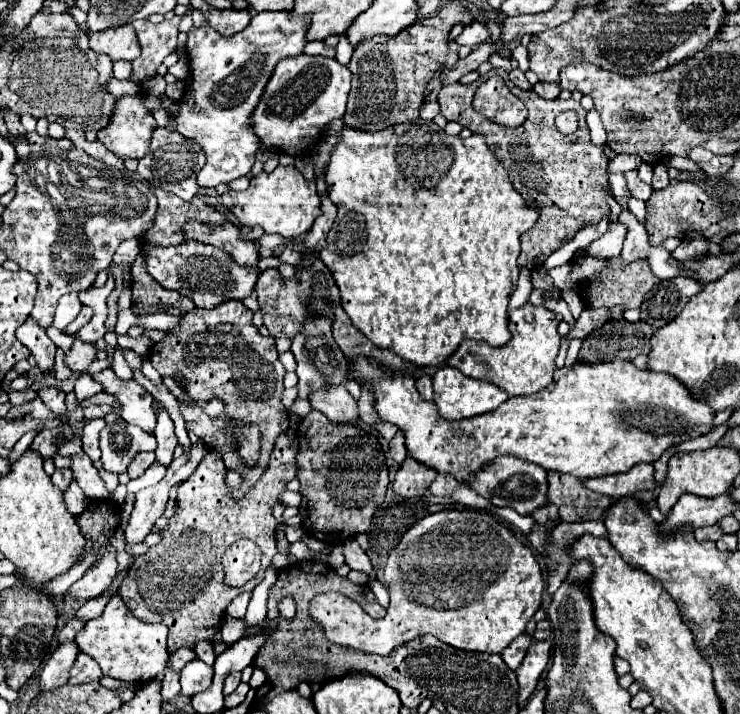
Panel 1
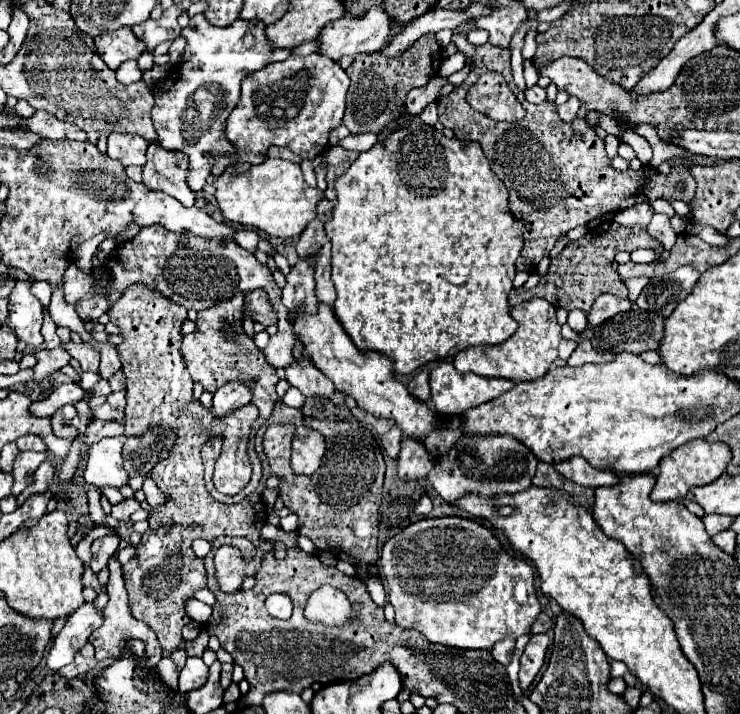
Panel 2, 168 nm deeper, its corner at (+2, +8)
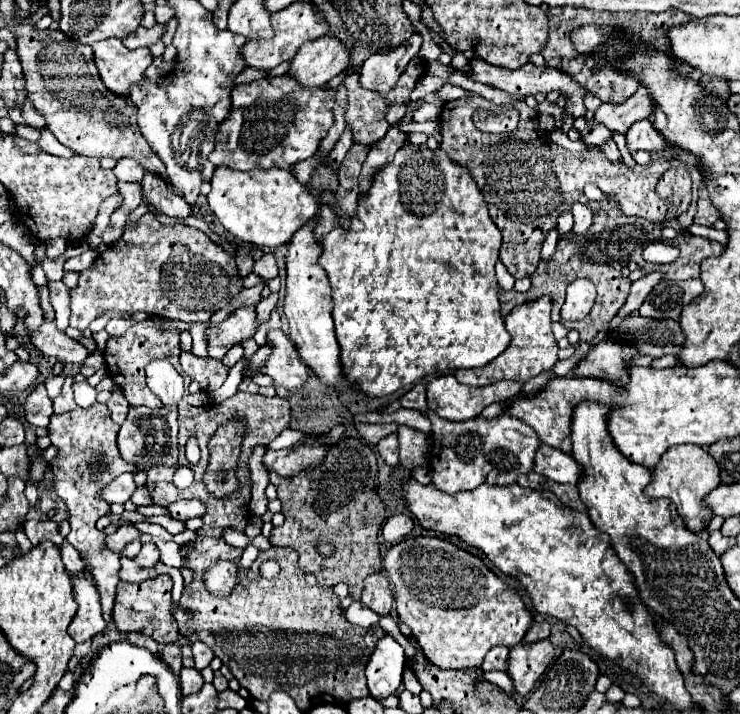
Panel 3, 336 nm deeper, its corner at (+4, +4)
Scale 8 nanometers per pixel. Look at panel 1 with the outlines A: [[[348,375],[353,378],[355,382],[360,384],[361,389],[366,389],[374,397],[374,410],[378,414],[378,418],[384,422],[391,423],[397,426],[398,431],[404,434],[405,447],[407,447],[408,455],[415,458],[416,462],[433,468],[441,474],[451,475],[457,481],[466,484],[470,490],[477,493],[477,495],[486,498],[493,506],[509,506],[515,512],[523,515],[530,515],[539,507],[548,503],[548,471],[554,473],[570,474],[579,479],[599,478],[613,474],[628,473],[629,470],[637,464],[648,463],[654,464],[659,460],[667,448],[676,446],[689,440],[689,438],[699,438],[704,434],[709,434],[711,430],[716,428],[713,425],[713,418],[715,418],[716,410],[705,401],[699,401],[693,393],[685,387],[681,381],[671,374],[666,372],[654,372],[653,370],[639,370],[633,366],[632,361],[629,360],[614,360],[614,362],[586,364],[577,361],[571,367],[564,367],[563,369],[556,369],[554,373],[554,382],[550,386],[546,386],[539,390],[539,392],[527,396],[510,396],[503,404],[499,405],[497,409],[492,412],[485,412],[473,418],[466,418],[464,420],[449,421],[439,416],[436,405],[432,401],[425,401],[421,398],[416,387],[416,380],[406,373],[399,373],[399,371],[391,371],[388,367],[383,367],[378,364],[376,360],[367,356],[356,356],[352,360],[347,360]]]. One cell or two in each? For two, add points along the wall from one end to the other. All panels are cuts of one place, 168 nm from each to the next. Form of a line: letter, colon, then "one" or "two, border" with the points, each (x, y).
A: two, border (547, 471), (521, 457), (502, 454), (487, 461), (463, 482)

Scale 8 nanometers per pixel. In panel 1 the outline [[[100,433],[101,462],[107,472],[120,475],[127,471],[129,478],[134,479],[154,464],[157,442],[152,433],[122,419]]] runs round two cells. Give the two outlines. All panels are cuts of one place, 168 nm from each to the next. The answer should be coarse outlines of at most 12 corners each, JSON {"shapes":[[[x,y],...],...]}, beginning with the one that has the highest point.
{"shapes":[[[122,419],[100,433],[101,462],[120,475],[155,435]],[[141,451],[127,466],[129,478],[141,476],[156,460],[154,451]]]}

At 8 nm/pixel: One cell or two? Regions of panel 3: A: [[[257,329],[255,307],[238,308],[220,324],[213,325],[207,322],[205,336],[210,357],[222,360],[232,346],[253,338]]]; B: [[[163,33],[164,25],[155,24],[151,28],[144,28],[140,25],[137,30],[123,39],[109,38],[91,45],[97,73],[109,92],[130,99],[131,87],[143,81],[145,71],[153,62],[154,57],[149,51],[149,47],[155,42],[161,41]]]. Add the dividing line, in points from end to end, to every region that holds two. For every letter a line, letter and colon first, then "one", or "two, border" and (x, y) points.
A: one
B: two, border (122, 39), (121, 41), (129, 49), (142, 46), (148, 47)

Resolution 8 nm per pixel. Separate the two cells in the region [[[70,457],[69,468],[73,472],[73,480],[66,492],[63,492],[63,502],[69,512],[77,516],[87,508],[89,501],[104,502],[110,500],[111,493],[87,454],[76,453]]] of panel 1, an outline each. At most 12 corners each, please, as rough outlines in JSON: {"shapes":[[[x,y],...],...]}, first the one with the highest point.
{"shapes":[[[83,452],[70,457],[73,479],[88,500],[110,500],[111,493]],[[71,481],[63,493],[65,507],[77,516],[87,508],[89,500]]]}

